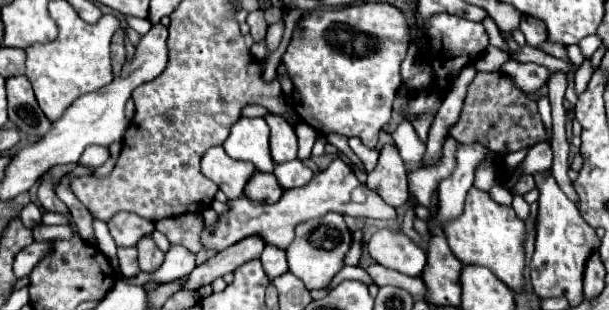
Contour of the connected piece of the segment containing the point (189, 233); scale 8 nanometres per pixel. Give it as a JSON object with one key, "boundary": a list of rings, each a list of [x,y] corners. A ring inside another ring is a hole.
{"boundary":[[[187,212],[187,214],[167,218],[167,220],[159,220],[155,222],[155,228],[163,232],[171,244],[181,244],[195,254],[203,248],[201,232],[205,228],[205,222],[201,220],[197,212],[195,214]]]}

